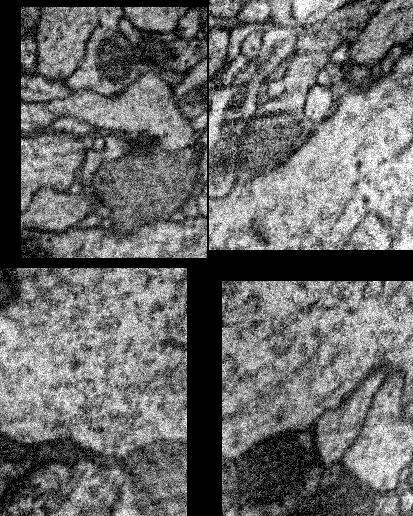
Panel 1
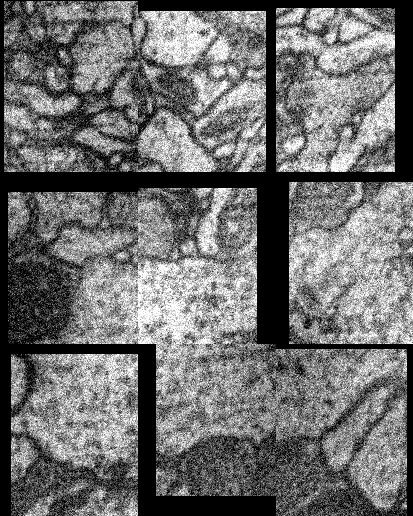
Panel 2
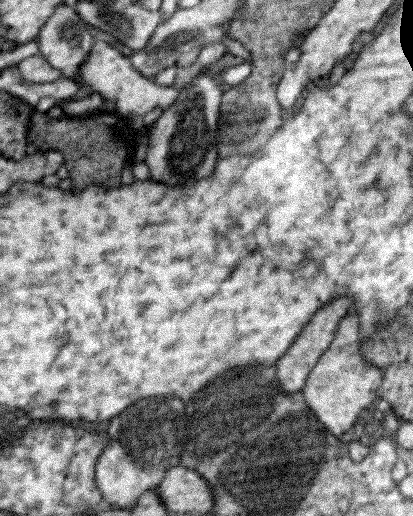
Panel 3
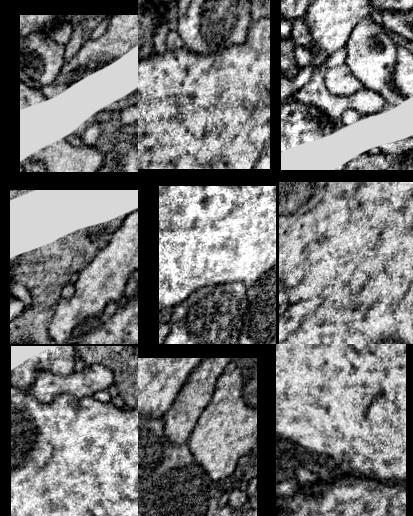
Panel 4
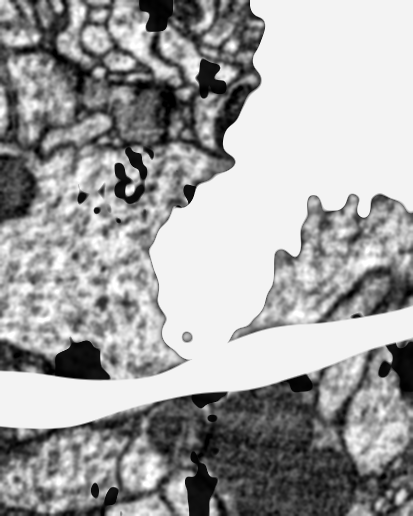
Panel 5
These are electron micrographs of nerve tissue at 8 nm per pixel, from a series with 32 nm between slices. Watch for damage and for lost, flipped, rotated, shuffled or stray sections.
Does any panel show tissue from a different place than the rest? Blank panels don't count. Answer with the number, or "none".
none

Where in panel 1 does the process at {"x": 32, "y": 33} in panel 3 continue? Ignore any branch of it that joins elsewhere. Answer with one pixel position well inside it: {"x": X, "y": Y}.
{"x": 66, "y": 25}

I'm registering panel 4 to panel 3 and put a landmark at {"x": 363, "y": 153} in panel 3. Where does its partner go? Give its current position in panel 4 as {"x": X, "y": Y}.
{"x": 402, "y": 198}

